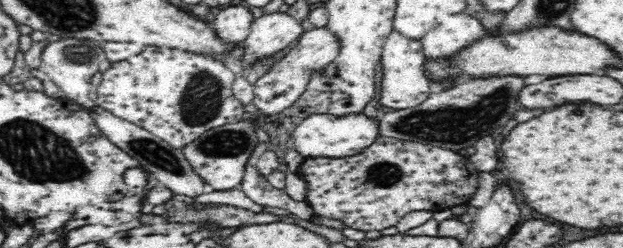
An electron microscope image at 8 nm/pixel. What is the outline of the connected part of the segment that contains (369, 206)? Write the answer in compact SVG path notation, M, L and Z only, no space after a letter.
M378 136L364 151L348 157L306 157L296 175L306 182L305 201L315 215L342 220L348 227L360 231L382 231L396 225L410 211L436 211L469 203L478 189L480 171L468 156L452 149L444 149L427 143L404 141L395 137Z

